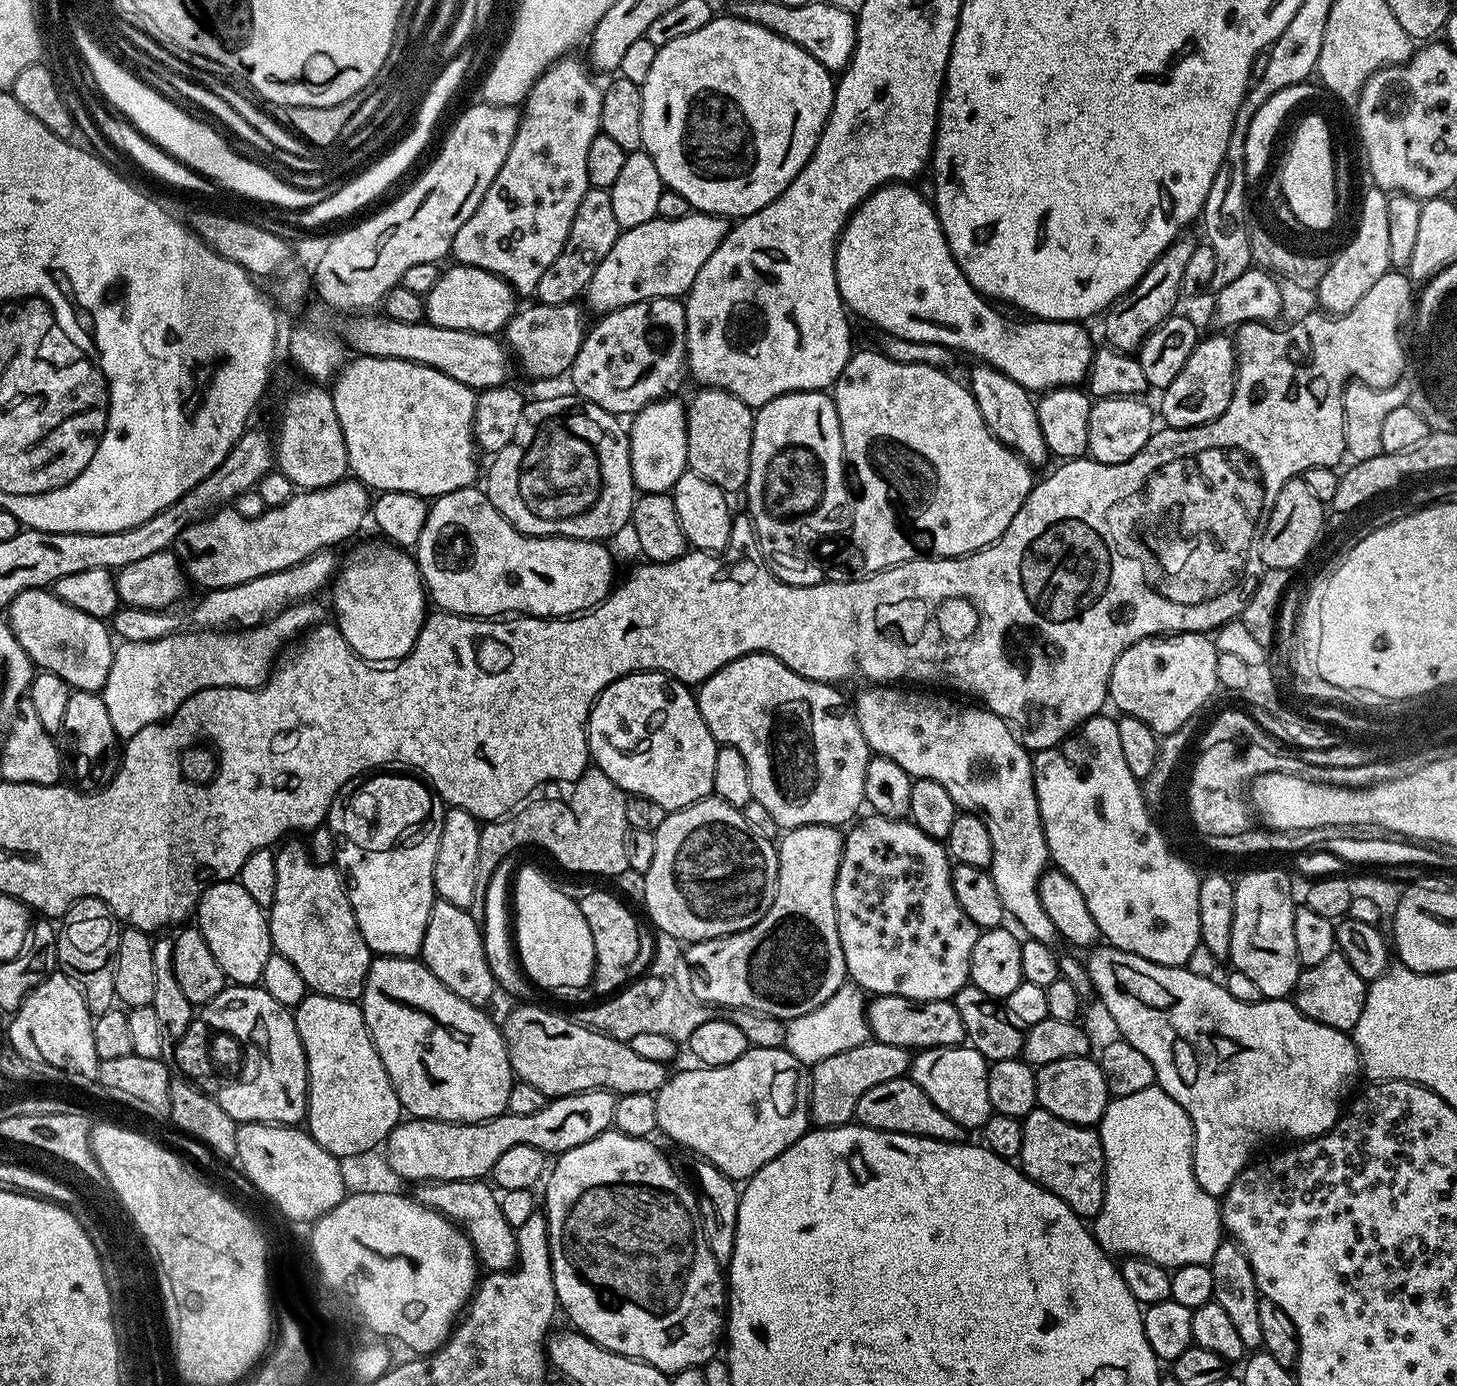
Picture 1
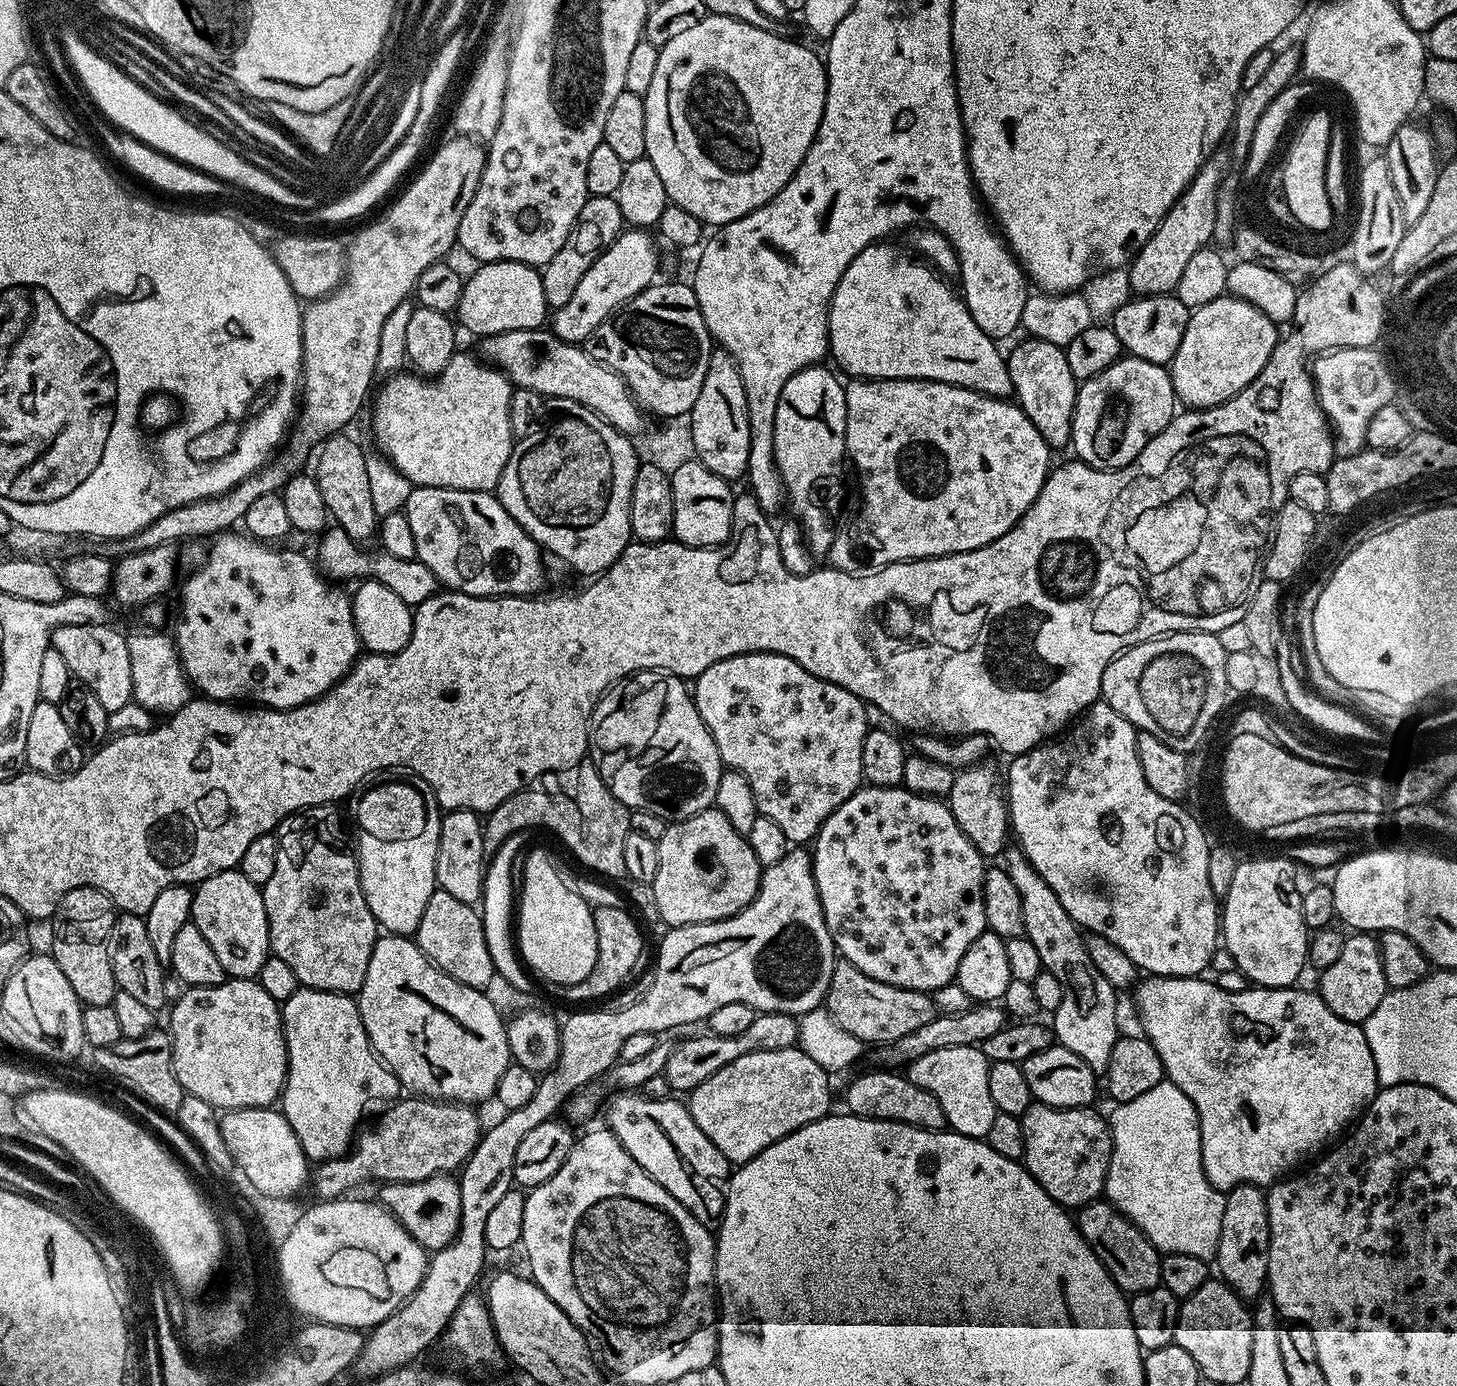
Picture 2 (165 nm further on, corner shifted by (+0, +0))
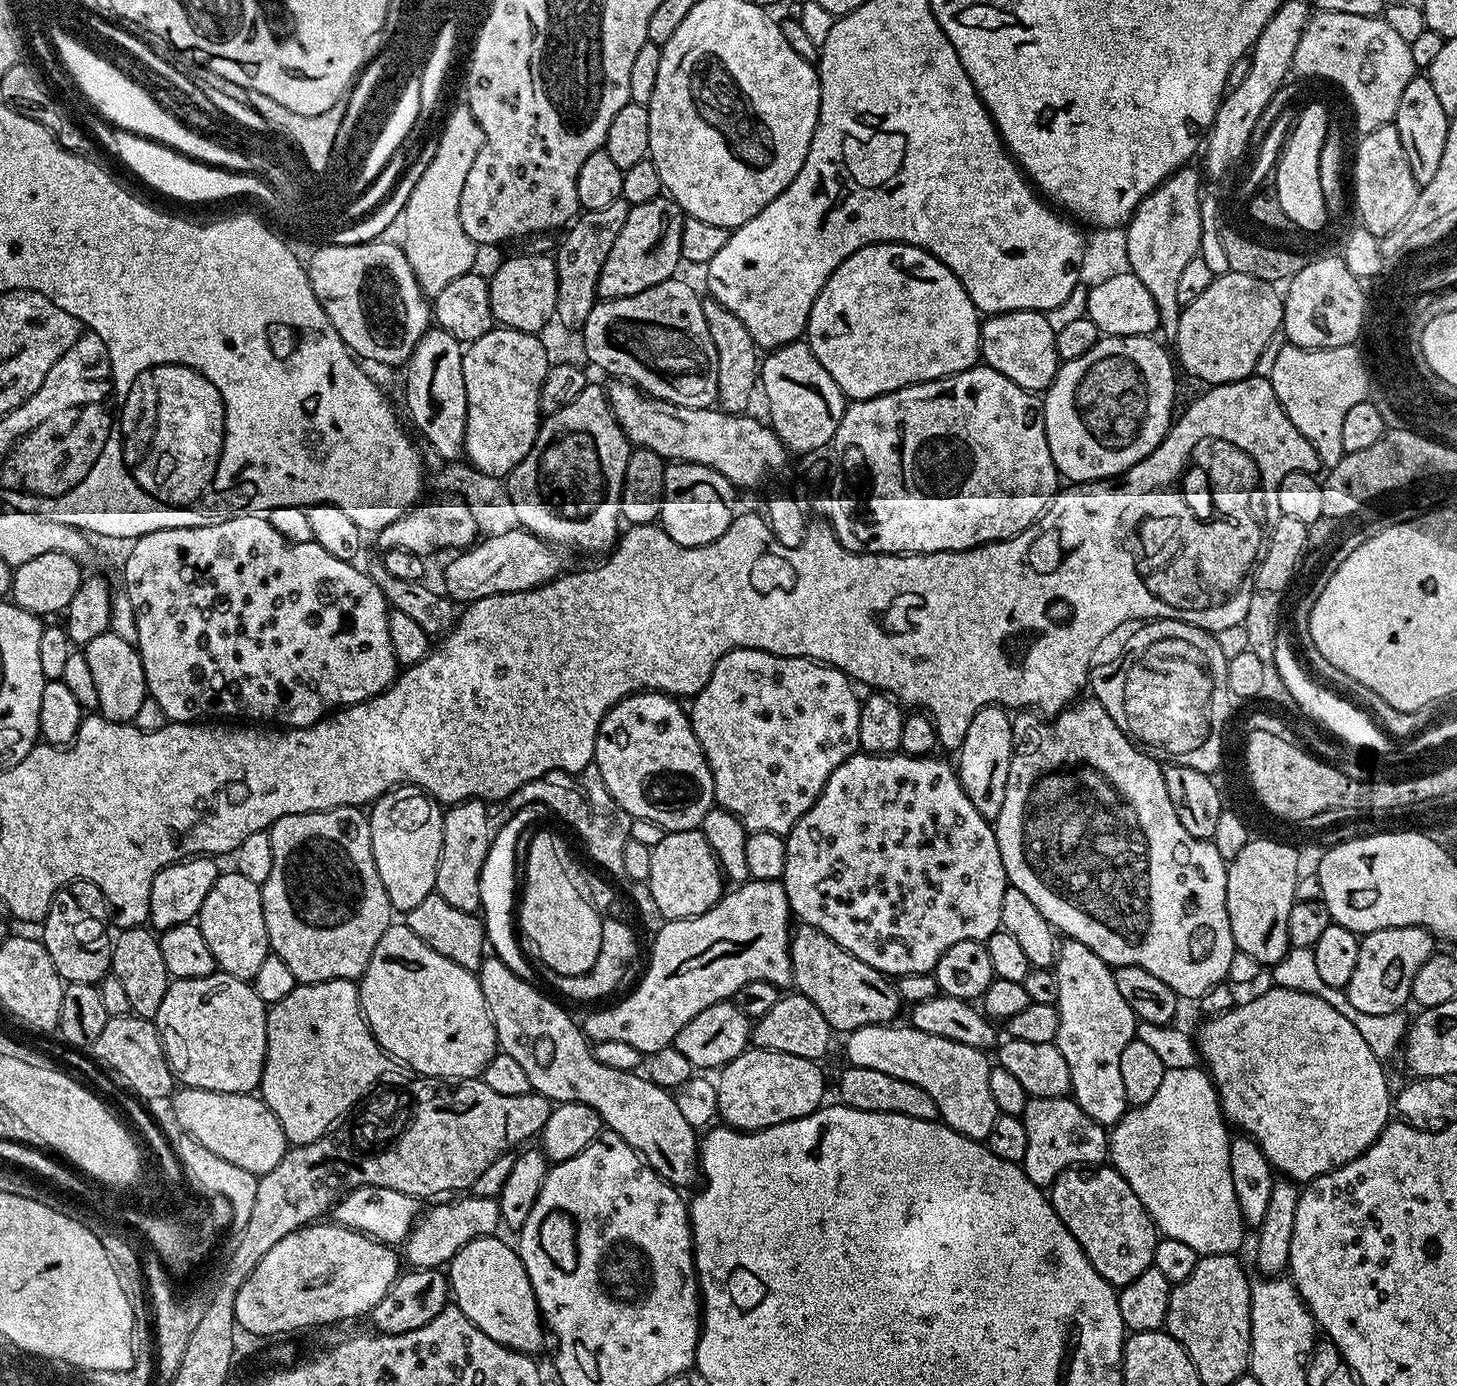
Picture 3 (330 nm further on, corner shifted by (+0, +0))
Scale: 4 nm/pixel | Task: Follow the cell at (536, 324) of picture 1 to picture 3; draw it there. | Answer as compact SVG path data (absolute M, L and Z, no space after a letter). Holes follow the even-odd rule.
M661 194L650 202L633 204L628 209L626 226L622 226L622 234L614 238L614 247L610 249L610 258L606 258L606 266L602 266L602 274L598 278L597 297L605 300L617 300L634 294L642 294L642 290L650 290L650 286L658 286L658 282L666 282L677 275L676 267L682 264L680 247L682 246L682 222L684 212L671 196Z

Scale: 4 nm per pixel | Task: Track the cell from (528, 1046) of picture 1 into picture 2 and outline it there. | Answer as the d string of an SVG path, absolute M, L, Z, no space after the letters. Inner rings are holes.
M761 1012L754 1018L754 1023L743 1034L733 1036L692 1036L682 1044L676 1044L666 1062L663 1075L668 1080L668 1087L673 1093L687 1094L694 1091L706 1078L718 1074L722 1066L730 1066L734 1058L742 1054L761 1052L762 1050L786 1050L797 1047L800 1039L800 1022L797 1017L781 1012Z

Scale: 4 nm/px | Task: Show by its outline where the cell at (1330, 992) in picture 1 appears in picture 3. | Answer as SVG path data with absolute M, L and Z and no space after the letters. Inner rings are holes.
M1383 928L1360 940L1358 962L1346 989L1350 1006L1362 1014L1394 1014L1409 1003L1414 974L1434 951L1434 937L1425 928Z

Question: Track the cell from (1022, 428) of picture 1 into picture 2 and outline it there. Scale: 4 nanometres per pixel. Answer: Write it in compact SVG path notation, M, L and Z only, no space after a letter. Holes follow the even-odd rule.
M877 242L871 244L869 248L863 248L854 258L854 262L850 262L850 266L846 266L846 270L834 290L832 301L828 307L828 351L831 359L836 359L837 365L835 364L835 367L841 373L849 372L849 377L857 380L937 380L943 384L953 384L959 388L973 388L975 392L981 392L983 396L1011 397L1013 395L1012 383L1010 382L1005 353L1003 351L1000 353L996 349L999 348L997 341L991 340L986 334L982 334L982 329L978 327L978 322L974 322L961 293L955 287L952 289L948 285L951 283L943 275L933 271L923 259L917 258L911 251L905 250L903 252L902 249L895 248L894 245L888 243L892 242Z

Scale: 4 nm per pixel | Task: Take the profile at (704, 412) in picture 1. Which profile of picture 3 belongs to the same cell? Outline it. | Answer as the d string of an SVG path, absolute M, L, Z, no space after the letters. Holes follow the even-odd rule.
M708 298L703 301L706 314L706 330L710 330L710 338L718 350L718 404L729 414L744 414L749 411L748 403L752 400L752 391L758 388L758 373L762 363L754 338L750 338L750 330L742 326L742 321L734 318L726 306Z

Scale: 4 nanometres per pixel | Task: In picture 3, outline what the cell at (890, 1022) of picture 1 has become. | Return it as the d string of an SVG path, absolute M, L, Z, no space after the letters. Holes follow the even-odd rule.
M803 922L795 925L790 936L790 943L792 946L792 984L795 991L801 996L810 998L810 1002L814 1002L818 1010L822 1010L822 1018L826 1018L828 1025L837 1033L847 1034L871 1024L890 1024L897 1019L895 1016L899 1014L902 1007L900 991L883 972L874 970L874 966L866 966L866 962L854 958L854 954L838 946L834 938L822 934L814 926Z

